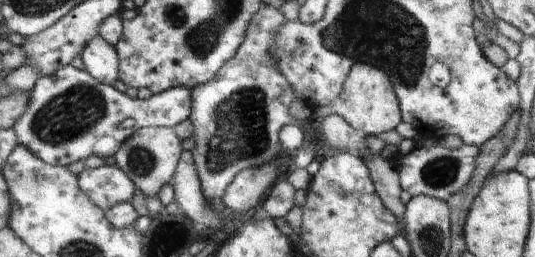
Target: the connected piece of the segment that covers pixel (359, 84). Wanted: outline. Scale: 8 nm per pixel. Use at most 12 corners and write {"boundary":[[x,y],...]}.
{"boundary":[[358,62],[334,102],[317,116],[339,114],[366,136],[402,126],[393,82]]}

